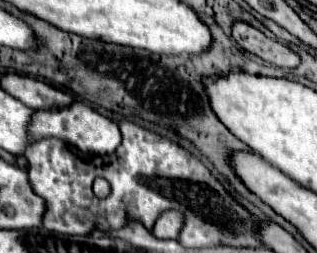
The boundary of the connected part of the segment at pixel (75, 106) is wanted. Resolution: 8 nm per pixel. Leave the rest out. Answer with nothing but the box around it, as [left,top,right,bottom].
[29,102,121,156]

